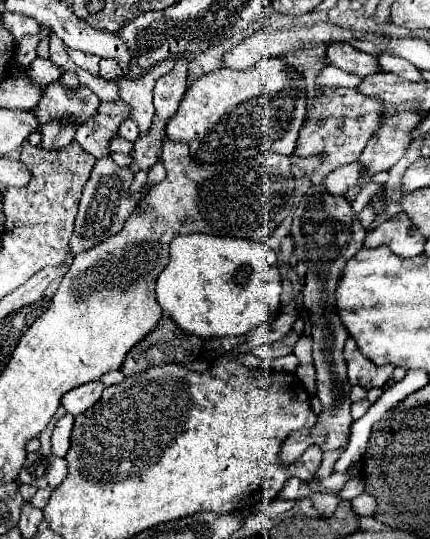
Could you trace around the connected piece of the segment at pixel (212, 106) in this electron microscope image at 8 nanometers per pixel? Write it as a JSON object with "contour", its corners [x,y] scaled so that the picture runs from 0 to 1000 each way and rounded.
{"contour":[[[614,108],[600,122],[553,134],[535,126],[512,126],[498,134],[474,137],[460,145],[442,167],[428,174],[414,208],[395,219],[386,245],[395,263],[428,263],[437,267],[442,293],[460,304],[507,304],[530,297],[577,297],[595,293],[600,286],[642,282],[674,289],[684,282],[693,245],[702,237],[712,215],[712,160],[707,148],[693,141],[665,141],[665,115],[651,108]]]}

